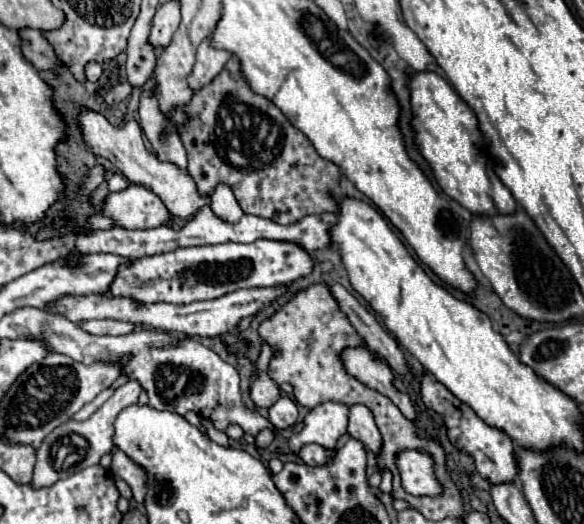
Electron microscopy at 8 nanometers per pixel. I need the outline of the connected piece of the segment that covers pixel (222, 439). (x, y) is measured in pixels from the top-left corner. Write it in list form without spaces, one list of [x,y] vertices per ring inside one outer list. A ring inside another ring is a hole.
[[[202,418],[201,422],[206,428],[208,437],[210,437],[210,439],[218,443],[219,445],[222,445],[223,447],[230,447],[229,438],[224,432],[218,431],[207,419]]]

